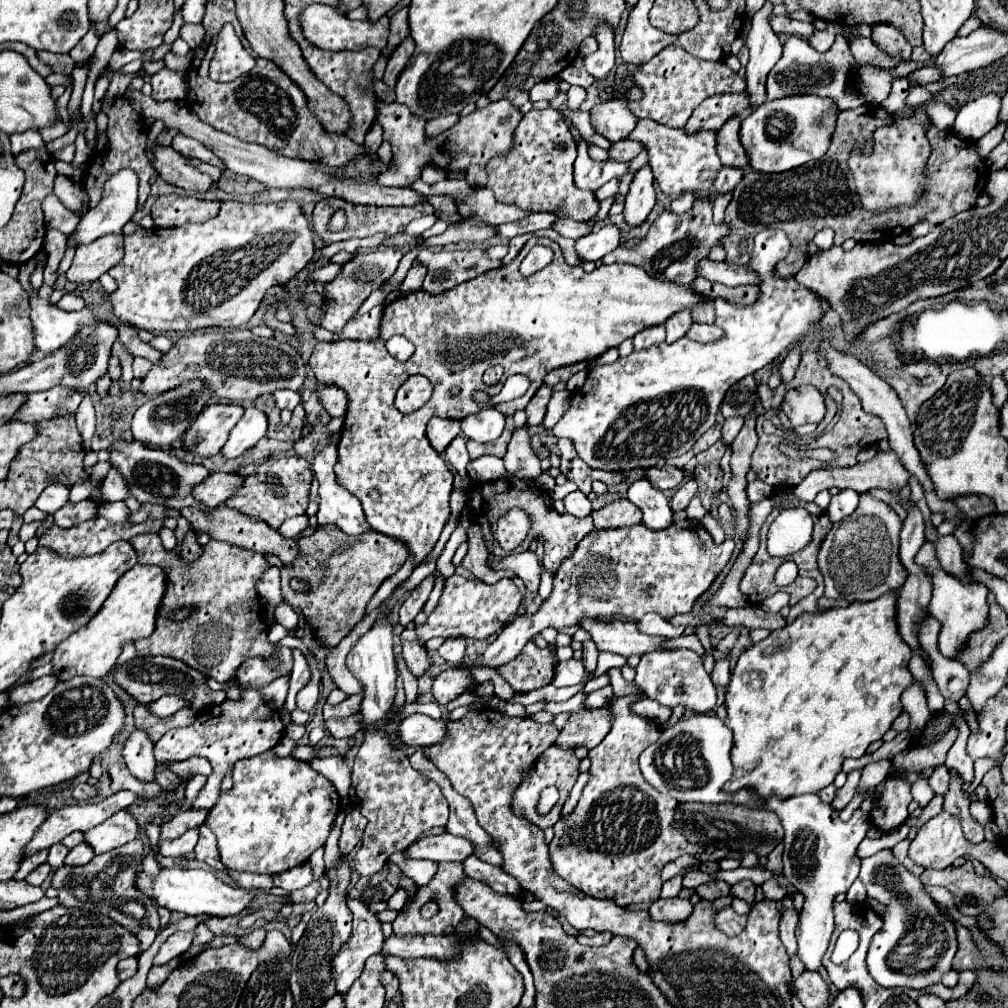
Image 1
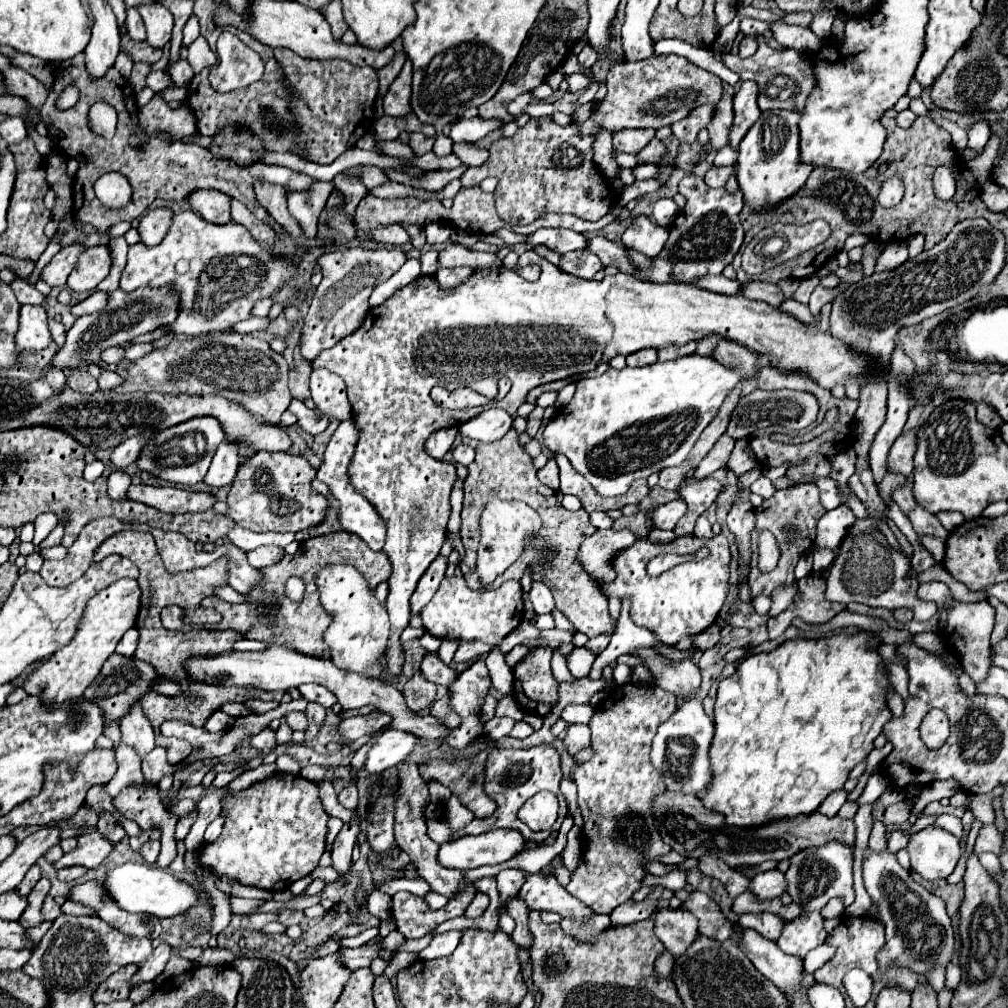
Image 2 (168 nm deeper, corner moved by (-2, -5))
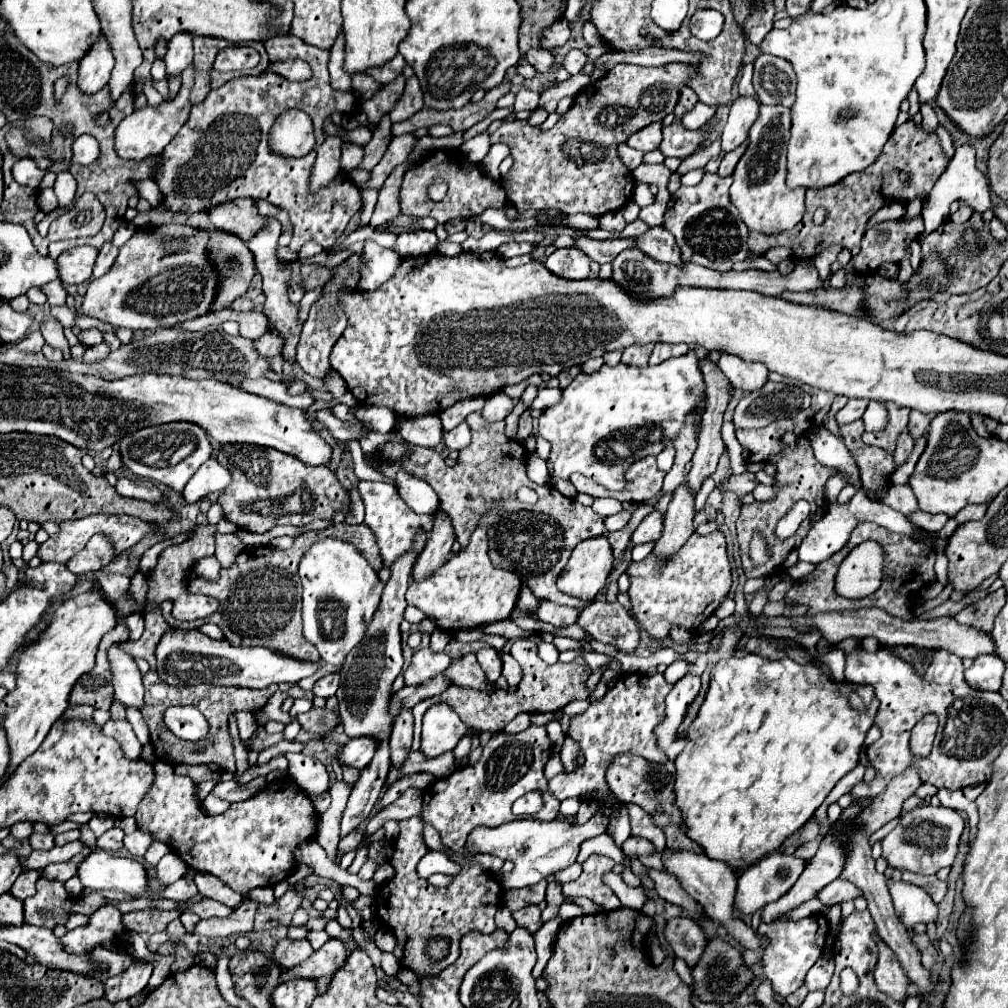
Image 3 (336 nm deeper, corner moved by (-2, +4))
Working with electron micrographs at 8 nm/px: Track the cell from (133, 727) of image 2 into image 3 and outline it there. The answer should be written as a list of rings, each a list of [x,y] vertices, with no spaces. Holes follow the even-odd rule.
[[[114,643],[108,649],[108,661],[112,669],[112,683],[114,683],[116,699],[124,707],[142,709],[144,685],[142,685],[142,675],[134,659],[128,653],[124,653],[118,643]]]

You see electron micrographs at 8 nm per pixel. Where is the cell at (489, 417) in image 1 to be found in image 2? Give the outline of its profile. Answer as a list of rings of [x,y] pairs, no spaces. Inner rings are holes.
[[[488,408],[482,414],[474,416],[466,424],[460,426],[460,434],[480,440],[480,442],[496,442],[512,428],[512,416],[500,408]]]

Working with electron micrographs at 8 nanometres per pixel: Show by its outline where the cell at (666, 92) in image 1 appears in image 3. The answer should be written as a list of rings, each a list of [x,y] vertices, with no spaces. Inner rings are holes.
[[[618,63],[604,77],[592,81],[580,93],[576,93],[572,107],[558,119],[558,123],[550,131],[540,131],[538,127],[530,127],[526,121],[506,121],[494,133],[494,143],[506,143],[512,149],[514,165],[508,175],[500,179],[508,201],[518,211],[538,209],[538,203],[574,203],[574,211],[588,213],[594,217],[602,217],[604,213],[622,209],[634,193],[634,179],[630,169],[618,157],[618,145],[626,143],[630,135],[644,129],[654,121],[662,121],[668,113],[674,111],[674,105],[680,97],[680,87],[694,77],[694,67],[686,63],[668,63],[662,67],[642,67]]]

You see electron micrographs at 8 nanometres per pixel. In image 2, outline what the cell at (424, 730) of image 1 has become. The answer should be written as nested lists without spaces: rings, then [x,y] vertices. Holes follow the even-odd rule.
[[[388,728],[374,742],[374,746],[368,752],[368,758],[364,762],[364,768],[368,770],[368,774],[380,774],[386,768],[396,766],[398,762],[406,760],[408,754],[414,752],[416,744],[418,744],[418,738],[414,734]]]

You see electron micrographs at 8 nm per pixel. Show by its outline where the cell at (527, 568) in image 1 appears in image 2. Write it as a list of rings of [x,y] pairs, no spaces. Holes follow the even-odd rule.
[[[532,582],[532,590],[528,596],[536,614],[548,614],[554,610],[554,598],[546,582]]]

